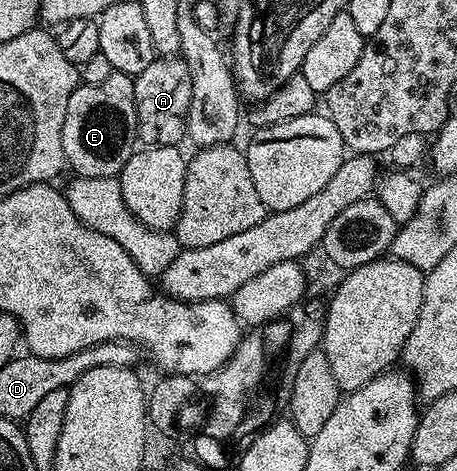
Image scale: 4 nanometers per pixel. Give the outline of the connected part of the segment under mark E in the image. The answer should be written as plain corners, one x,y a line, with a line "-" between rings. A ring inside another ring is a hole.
112,72
108,78
106,78
103,82
95,82
94,84
87,84
82,83
80,86
77,87
77,89
71,94
71,98
67,102
67,118
63,118
63,154
65,155
65,162
66,165
71,169
74,168
74,173
76,173
77,176
86,176
87,178
107,178
108,176
116,176
120,177
121,171
123,170
123,166
129,159
133,156
133,153
135,151
135,141
138,139
137,134
137,111
135,110
135,86
133,85
134,77
128,76
127,74
123,74
122,72

